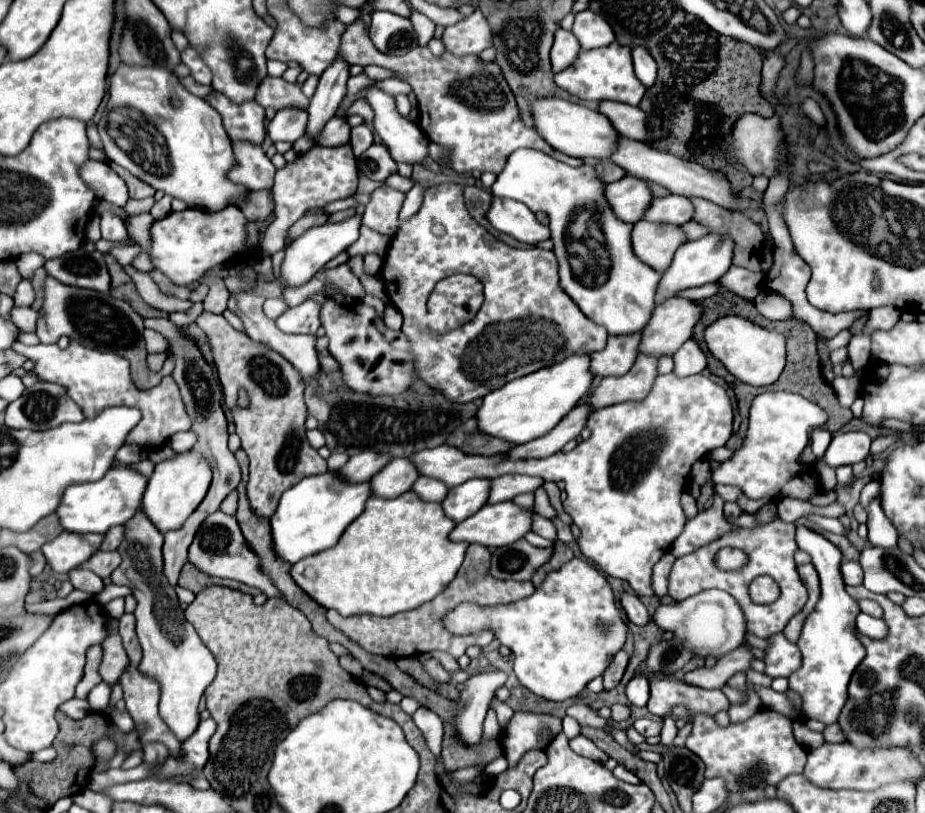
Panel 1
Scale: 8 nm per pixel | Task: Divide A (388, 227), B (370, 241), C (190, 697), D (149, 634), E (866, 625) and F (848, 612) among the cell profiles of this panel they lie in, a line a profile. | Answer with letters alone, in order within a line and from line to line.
A
B
C D
E
F

